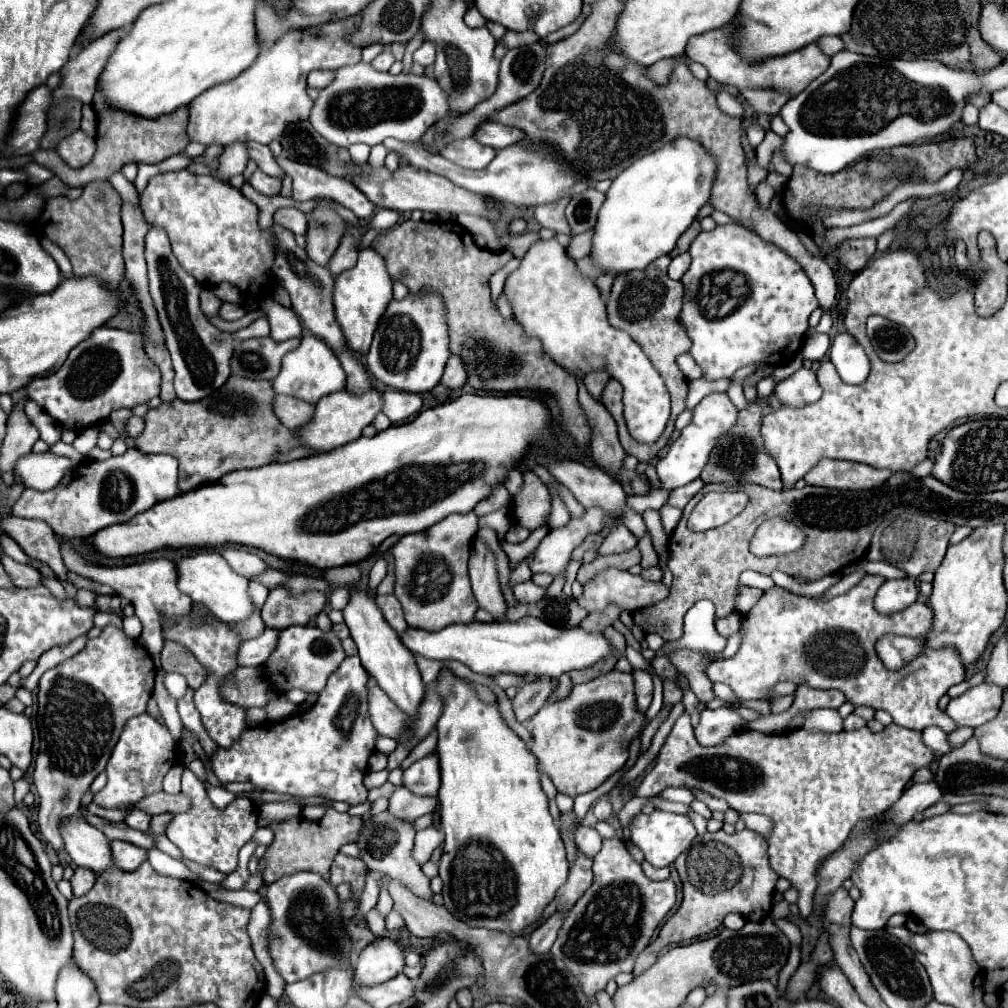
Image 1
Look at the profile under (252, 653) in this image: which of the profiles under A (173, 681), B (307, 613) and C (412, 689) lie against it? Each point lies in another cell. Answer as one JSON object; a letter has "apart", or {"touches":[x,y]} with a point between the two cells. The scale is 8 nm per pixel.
{"A":"apart","B":{"touches":[273,627]},"C":"apart"}

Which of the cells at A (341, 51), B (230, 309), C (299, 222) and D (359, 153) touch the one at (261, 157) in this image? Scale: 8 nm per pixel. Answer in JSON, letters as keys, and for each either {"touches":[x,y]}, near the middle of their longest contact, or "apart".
{"A":{"touches":[257,142]},"B":"apart","C":"apart","D":"apart"}

